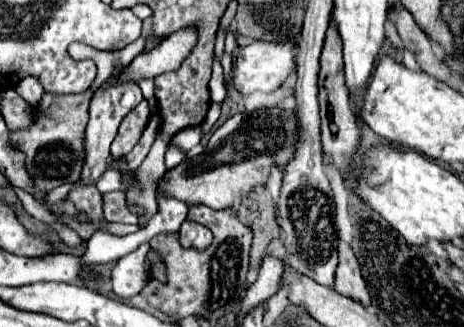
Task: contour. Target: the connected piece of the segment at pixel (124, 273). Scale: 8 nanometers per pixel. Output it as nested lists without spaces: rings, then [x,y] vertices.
[[[141,243],[135,251],[131,251],[129,255],[121,257],[111,273],[111,283],[113,283],[113,291],[117,297],[129,299],[137,293],[141,293],[141,289],[147,285],[149,275],[145,271],[145,255],[151,249],[149,243]]]

